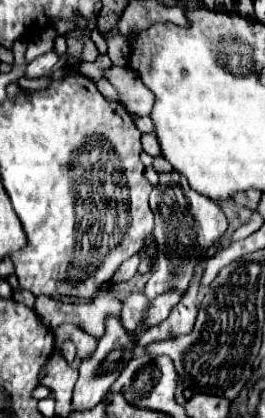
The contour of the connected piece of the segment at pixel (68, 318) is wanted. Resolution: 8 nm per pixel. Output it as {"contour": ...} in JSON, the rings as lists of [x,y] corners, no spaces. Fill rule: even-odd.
{"contour":[[[102,290],[88,304],[54,302],[52,304],[52,322],[54,324],[72,322],[72,324],[78,324],[86,334],[100,338],[104,334],[106,318],[118,314],[120,308],[122,308],[120,300],[116,296],[112,296],[108,290]]]}

